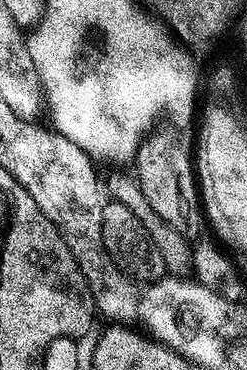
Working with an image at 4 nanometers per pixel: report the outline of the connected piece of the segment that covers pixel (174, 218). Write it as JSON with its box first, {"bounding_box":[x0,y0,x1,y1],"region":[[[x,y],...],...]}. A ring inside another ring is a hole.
{"bounding_box":[133,137,199,232],"region":[[[144,137],[133,159],[134,177],[149,205],[161,215],[161,220],[178,230],[190,232],[199,226],[199,190],[195,187],[195,170],[187,150],[175,138]]]}

